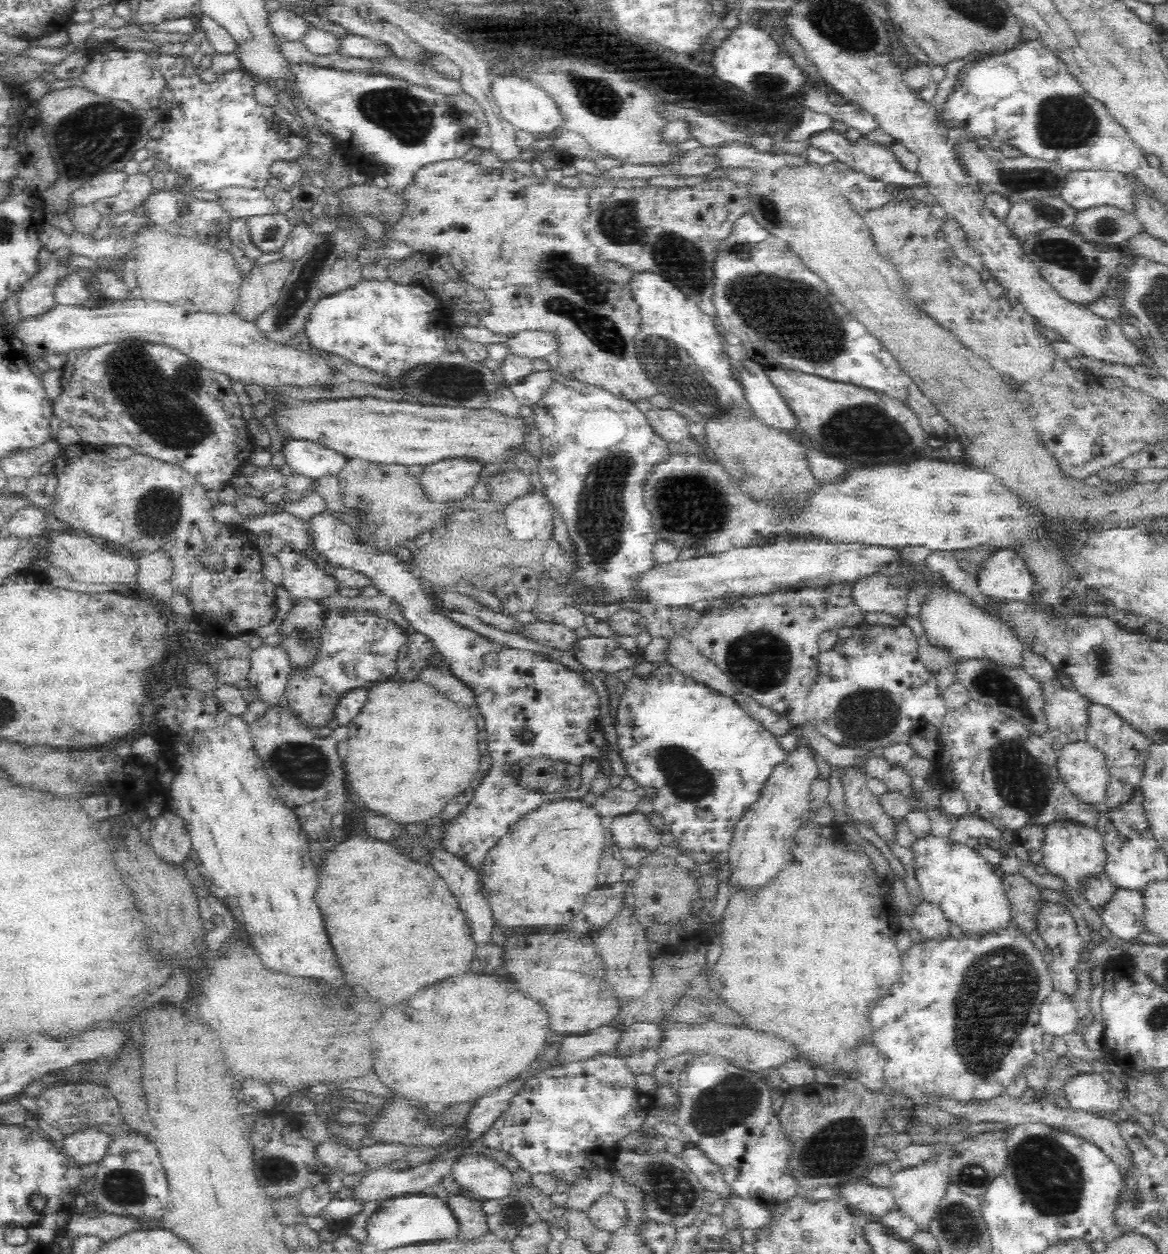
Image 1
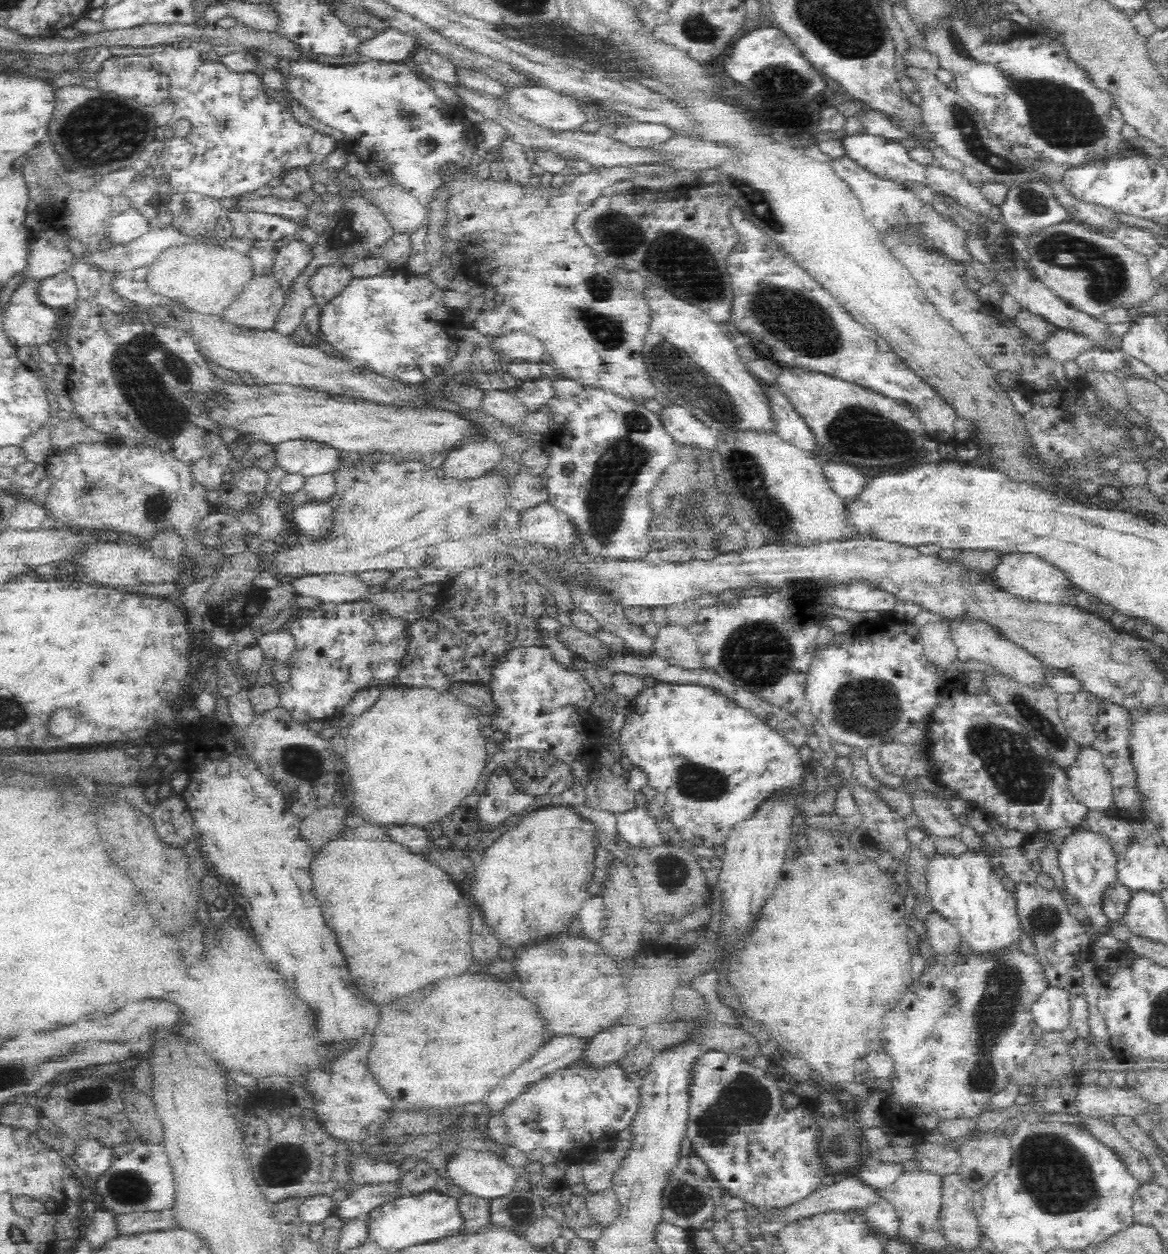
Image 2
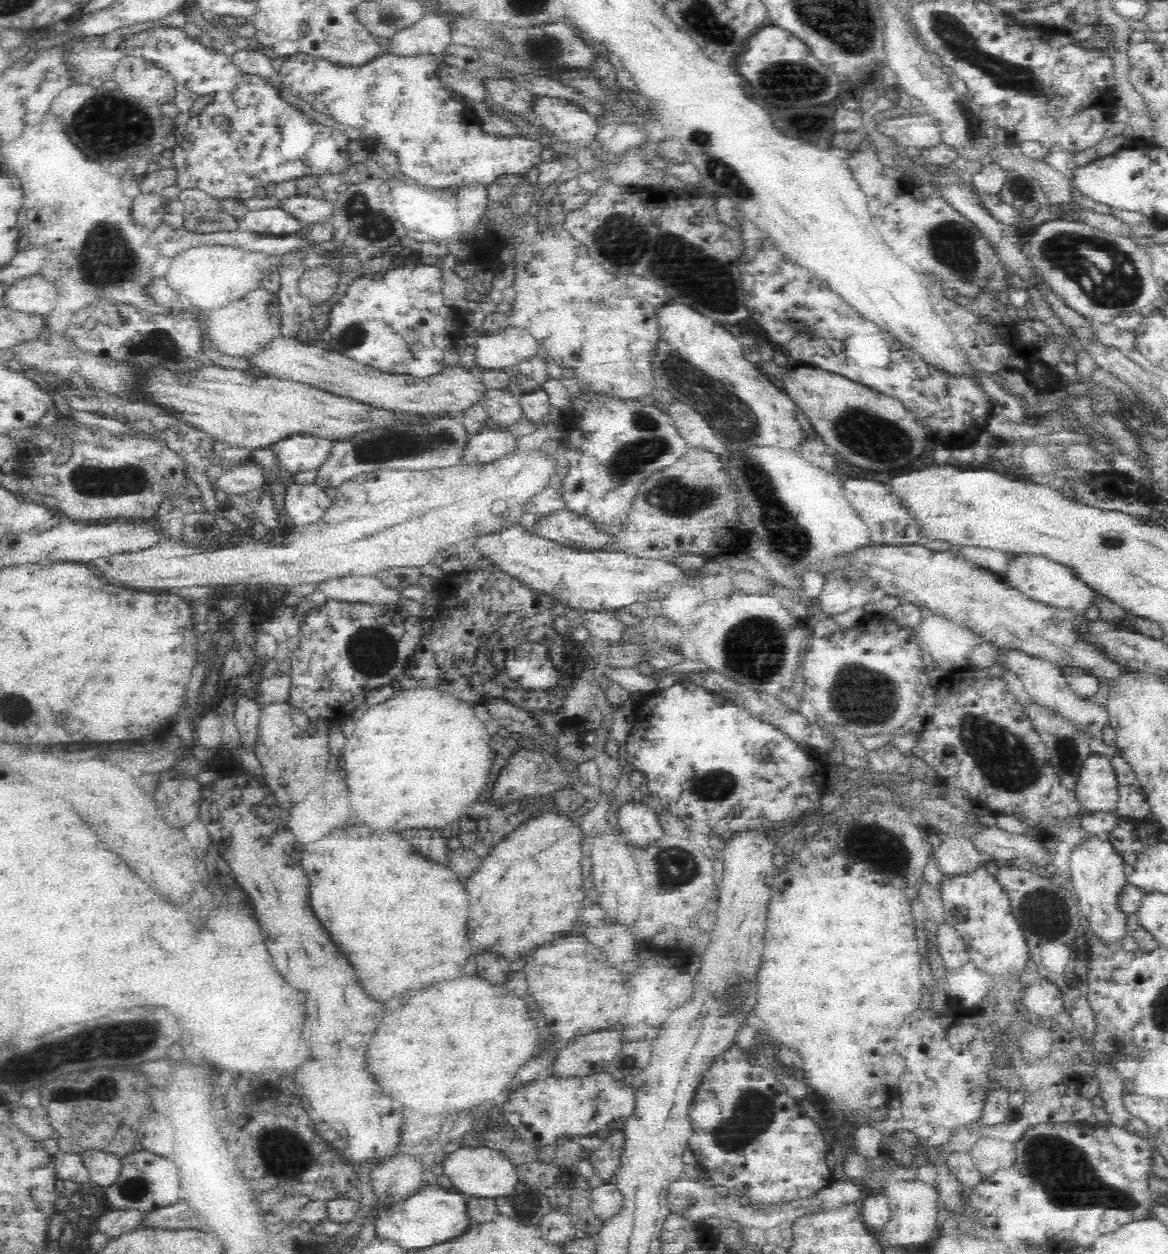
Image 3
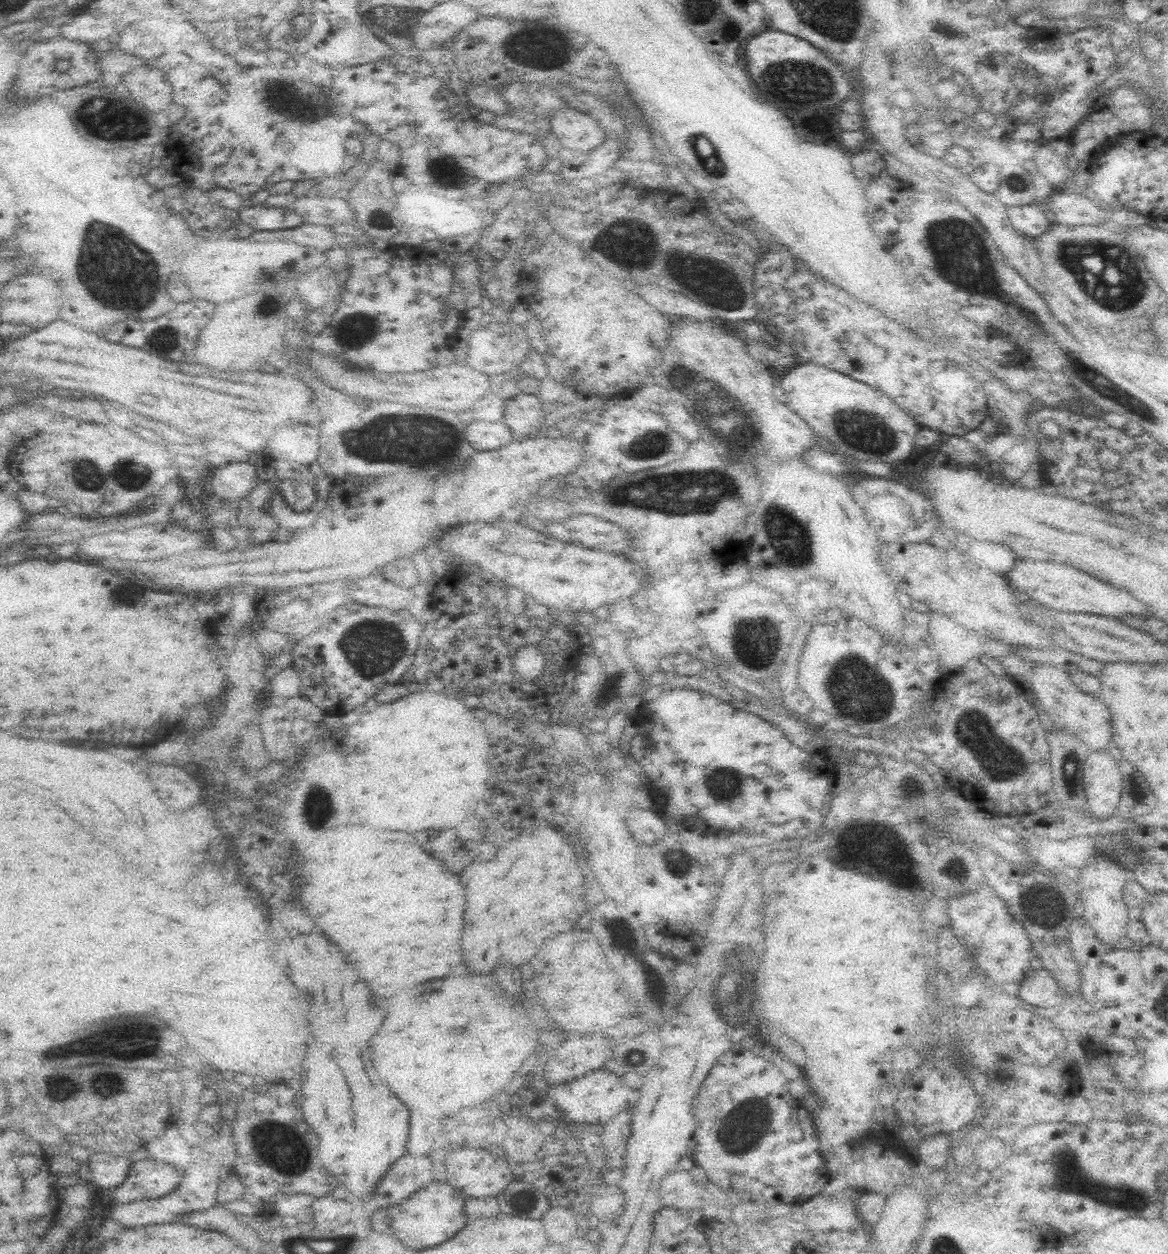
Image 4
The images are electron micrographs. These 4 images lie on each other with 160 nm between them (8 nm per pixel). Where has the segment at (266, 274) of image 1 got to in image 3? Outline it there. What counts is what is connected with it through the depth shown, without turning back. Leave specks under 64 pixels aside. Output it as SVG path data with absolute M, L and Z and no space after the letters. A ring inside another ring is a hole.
M264 288L251 291L239 301L229 302L218 310L208 312L208 318L202 324L206 324L202 338L210 340L210 344L206 346L212 346L214 352L224 354L224 356L232 356L232 358L238 356L242 360L236 360L236 362L244 362L244 358L247 360L264 352L274 338L281 336L278 296Z

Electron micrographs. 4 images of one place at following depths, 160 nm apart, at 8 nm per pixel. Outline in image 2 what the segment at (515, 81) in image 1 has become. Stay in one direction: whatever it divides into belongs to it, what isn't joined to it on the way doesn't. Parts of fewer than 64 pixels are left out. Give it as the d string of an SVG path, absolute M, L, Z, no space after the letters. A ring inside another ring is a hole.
M534 84L509 89L506 102L510 109L533 123L555 131L582 131L588 122L576 98Z

